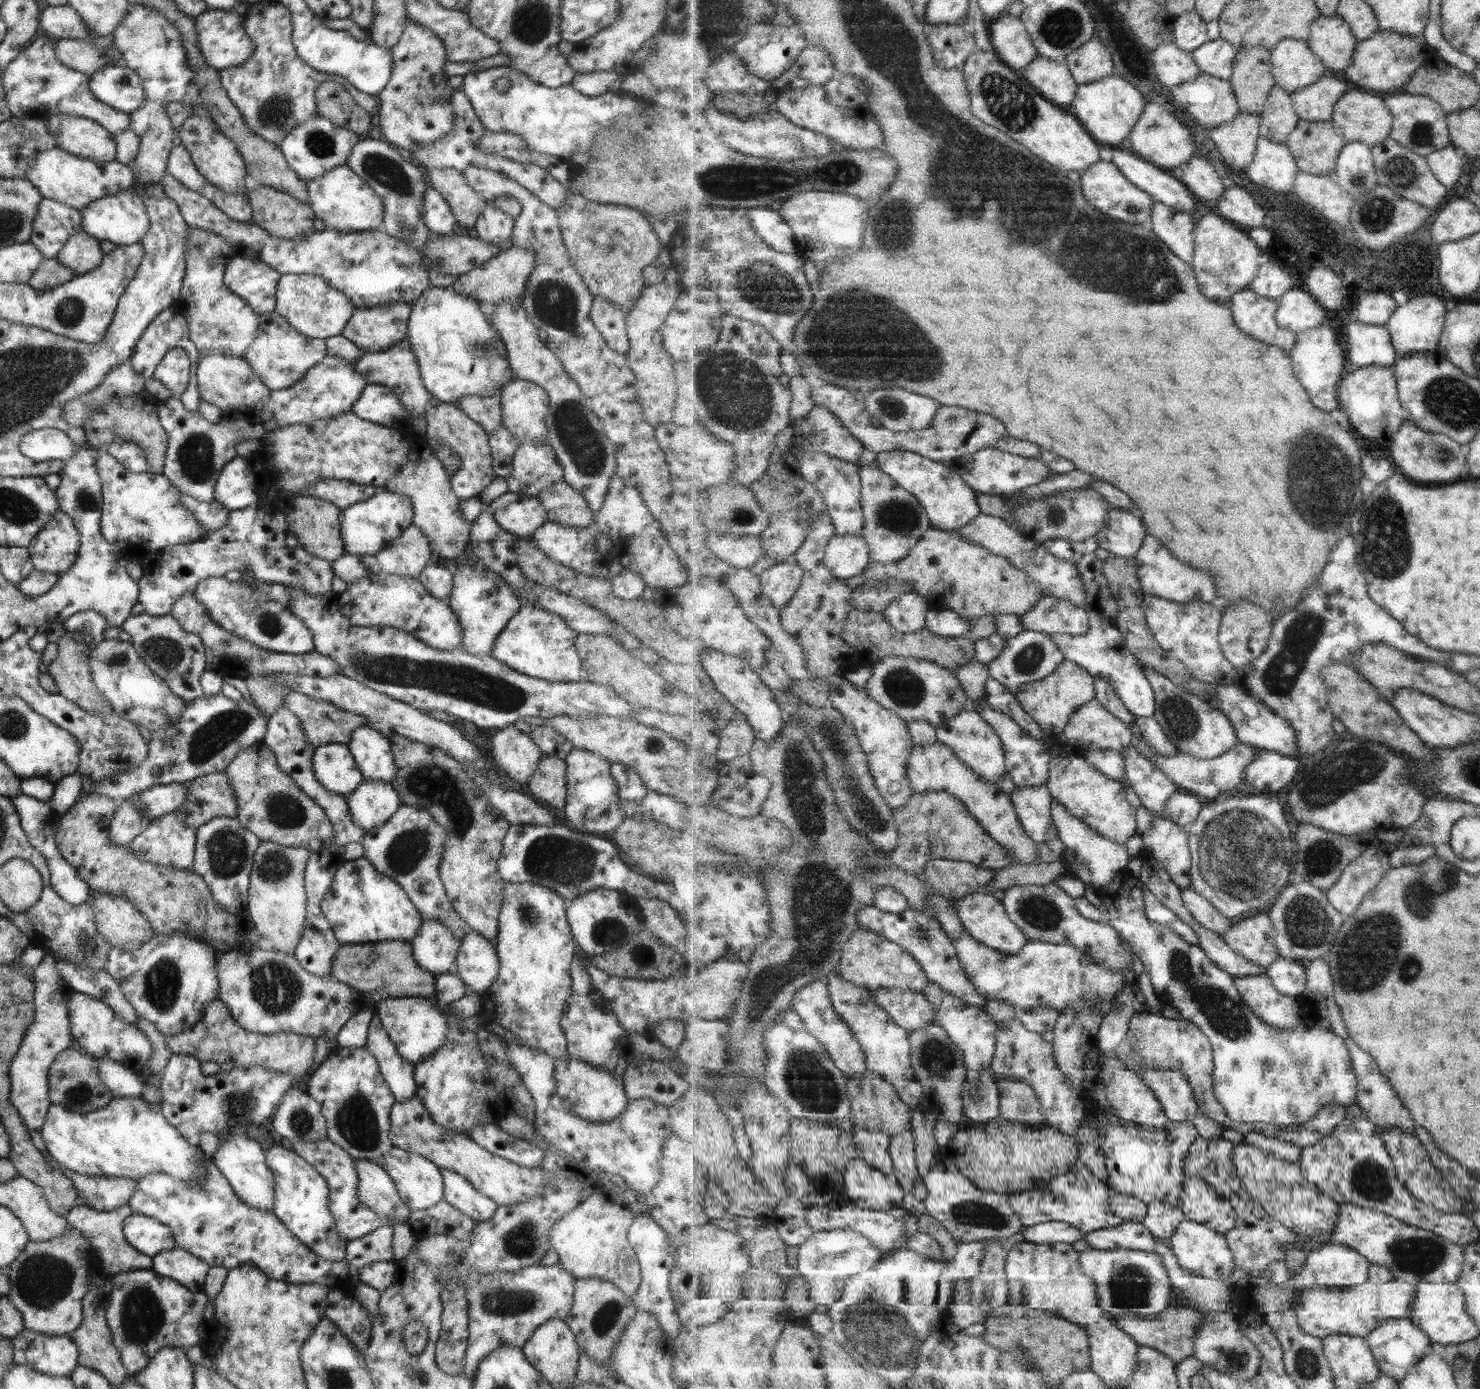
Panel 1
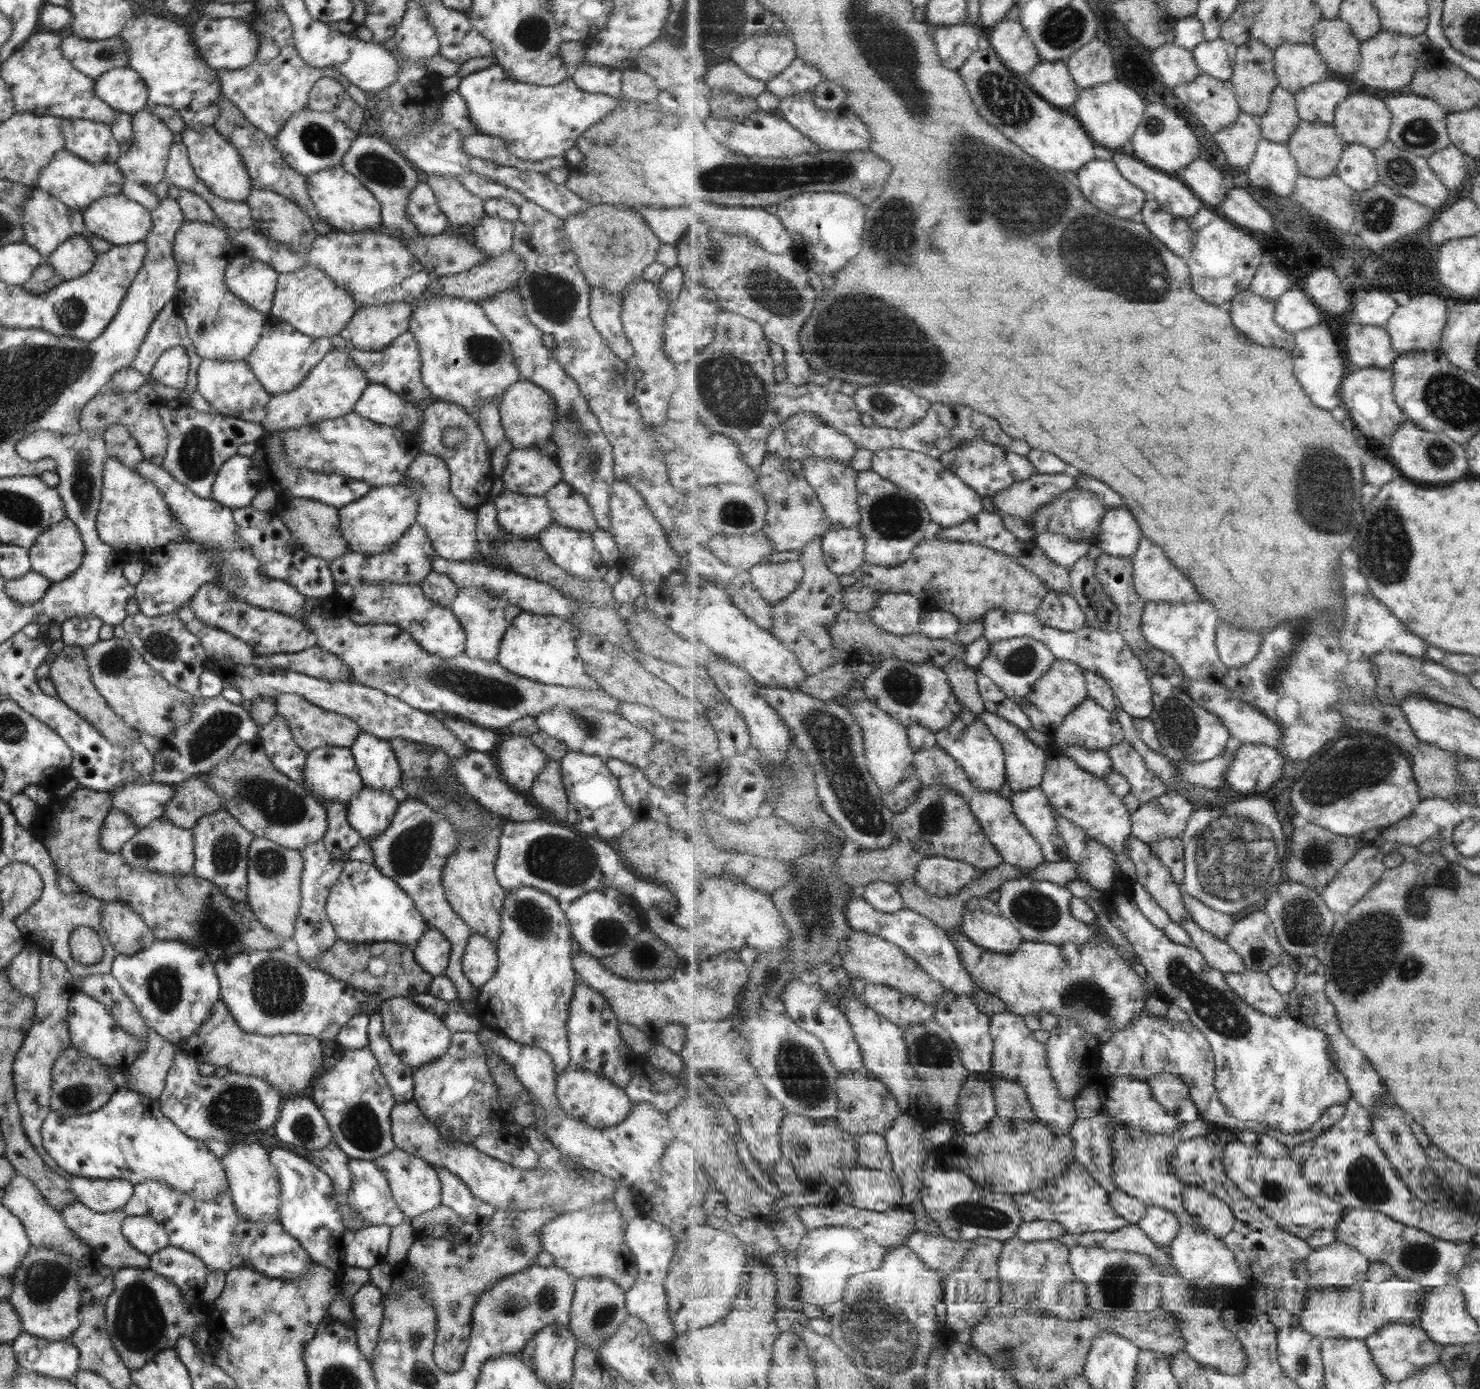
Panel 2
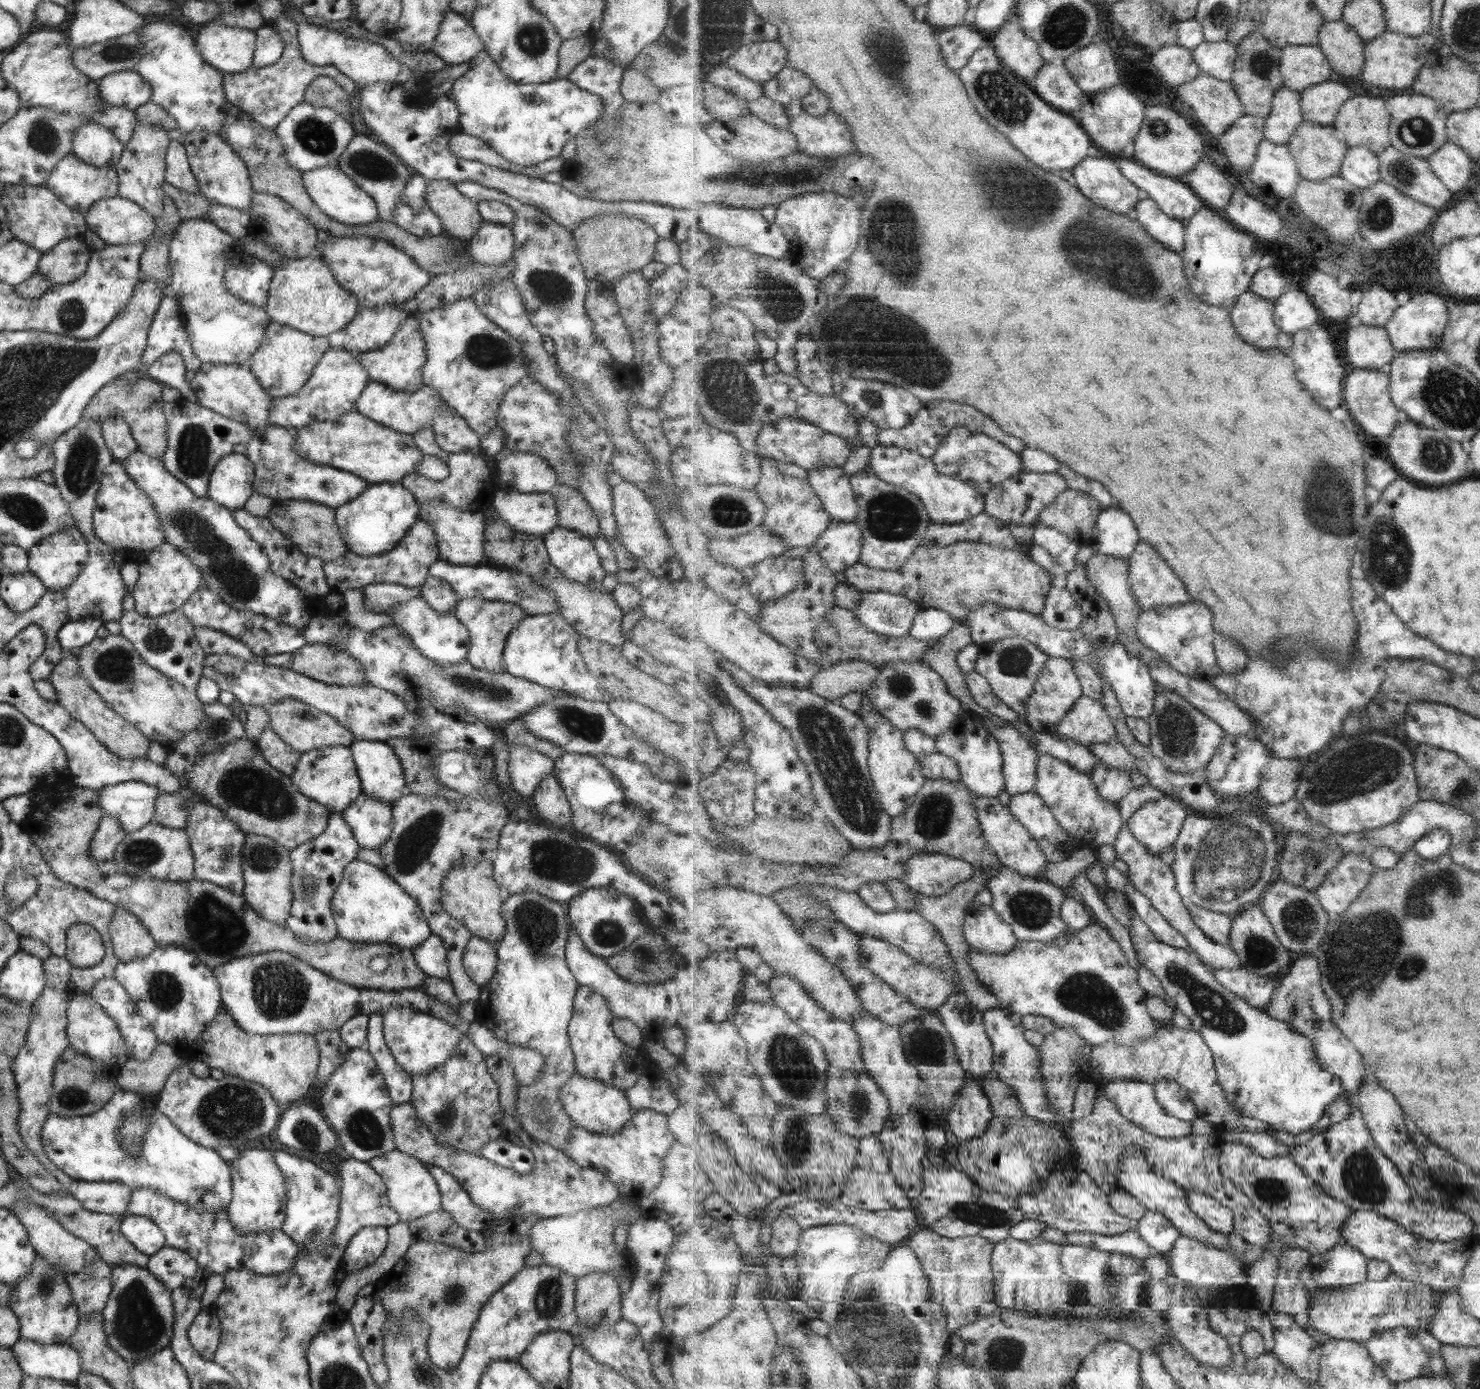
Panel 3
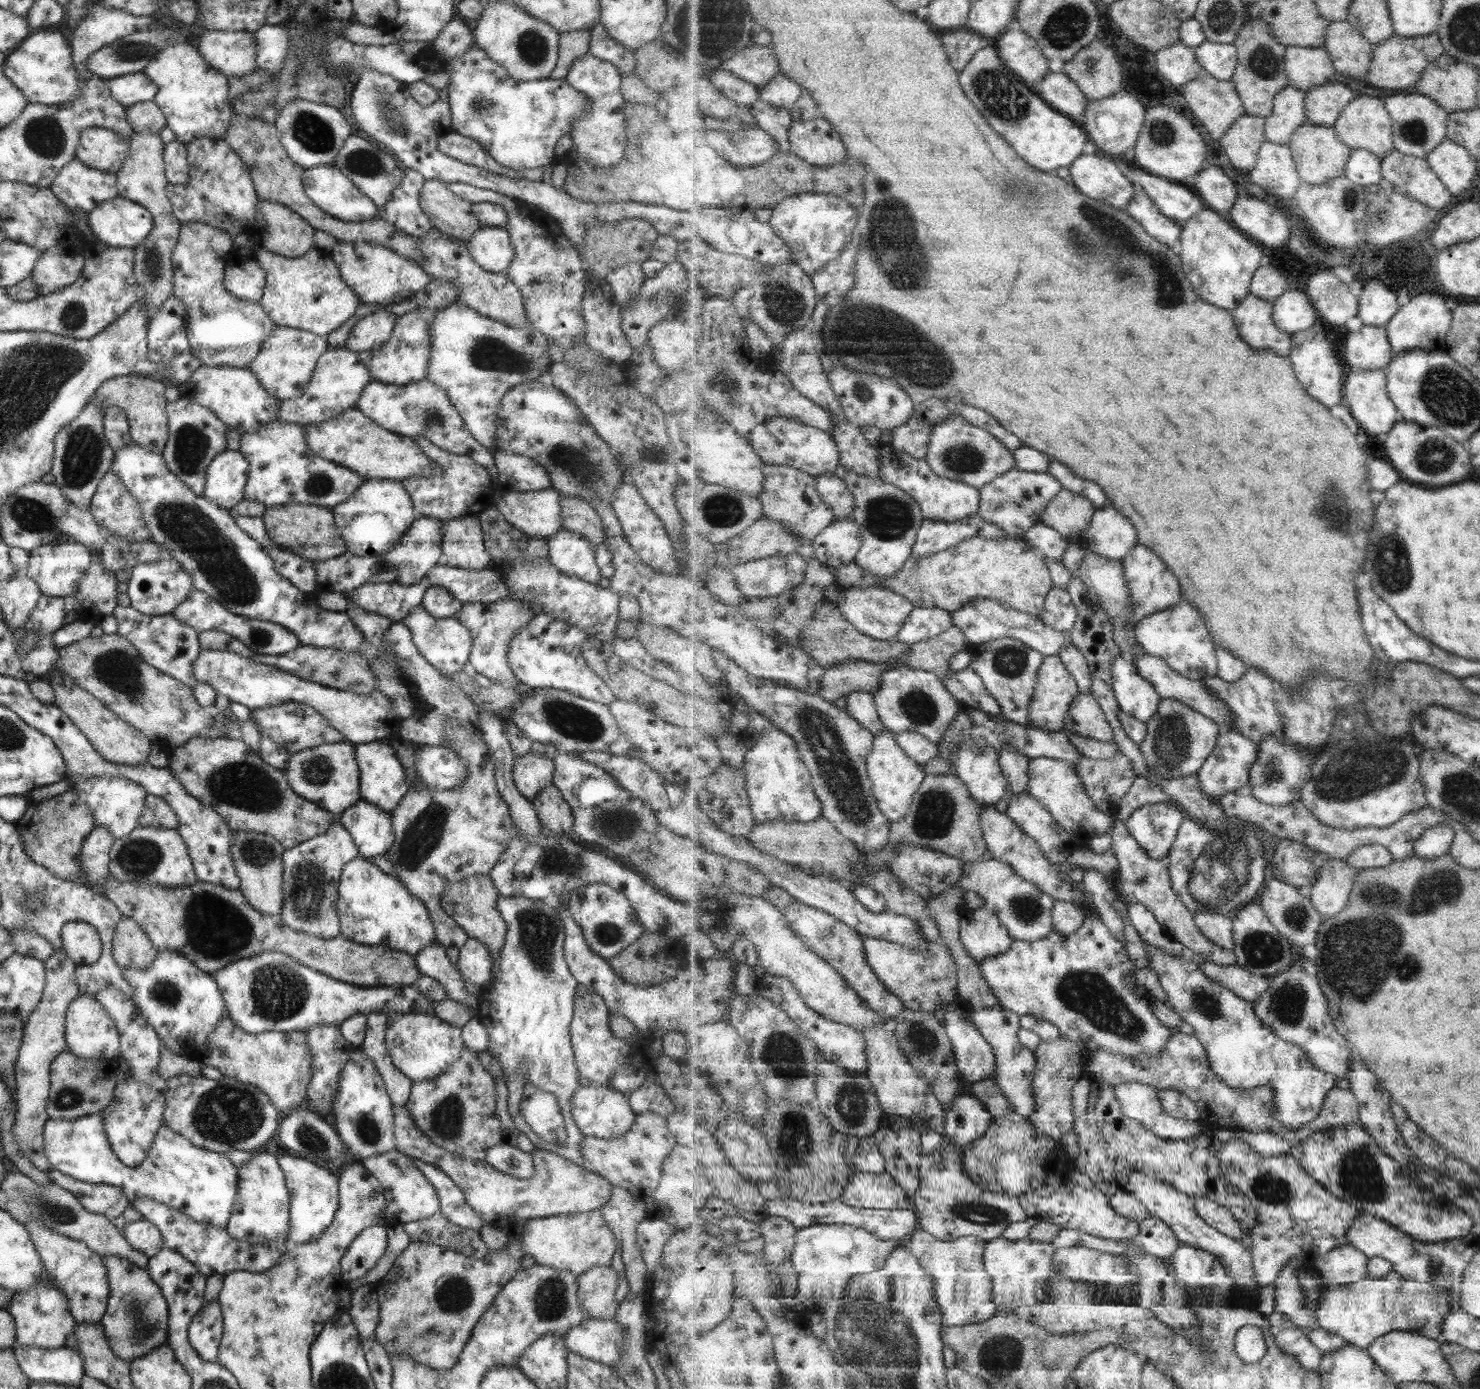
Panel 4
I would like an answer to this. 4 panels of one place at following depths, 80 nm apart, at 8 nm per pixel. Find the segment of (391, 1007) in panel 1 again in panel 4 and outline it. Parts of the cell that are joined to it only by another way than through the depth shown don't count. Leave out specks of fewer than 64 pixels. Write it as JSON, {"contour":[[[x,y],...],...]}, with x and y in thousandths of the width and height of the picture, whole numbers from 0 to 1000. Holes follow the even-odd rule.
{"contour":[[[265,729],[259,745],[259,752],[266,767],[278,779],[293,778],[303,771],[310,762],[312,754],[311,739],[306,739],[292,730]]]}

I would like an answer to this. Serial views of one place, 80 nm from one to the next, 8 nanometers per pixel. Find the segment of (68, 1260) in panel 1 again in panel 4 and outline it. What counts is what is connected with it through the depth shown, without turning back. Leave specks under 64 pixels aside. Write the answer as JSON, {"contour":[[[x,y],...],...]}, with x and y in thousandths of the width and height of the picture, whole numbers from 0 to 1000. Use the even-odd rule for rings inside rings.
{"contour":[[[28,916],[26,923],[22,927],[9,932],[4,945],[8,947],[10,952],[8,971],[11,969],[26,969],[32,972],[41,970],[51,954],[48,945],[47,945],[45,935],[43,934],[43,931],[40,931],[39,927],[34,924],[30,916]]]}

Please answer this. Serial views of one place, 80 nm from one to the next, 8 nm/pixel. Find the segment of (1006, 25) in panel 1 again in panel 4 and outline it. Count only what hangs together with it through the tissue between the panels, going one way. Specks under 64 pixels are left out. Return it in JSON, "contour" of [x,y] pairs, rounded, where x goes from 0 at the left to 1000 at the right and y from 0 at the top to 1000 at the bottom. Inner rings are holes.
{"contour":[[[691,20],[679,22],[672,32],[678,45],[695,61],[703,59],[709,52],[701,30]]]}

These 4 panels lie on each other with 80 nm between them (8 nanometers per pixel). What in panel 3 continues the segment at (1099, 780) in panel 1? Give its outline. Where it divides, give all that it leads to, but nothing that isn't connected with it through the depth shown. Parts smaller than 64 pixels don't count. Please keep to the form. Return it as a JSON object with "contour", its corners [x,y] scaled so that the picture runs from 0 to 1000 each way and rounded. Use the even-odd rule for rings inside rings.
{"contour":[[[709,543],[702,546],[702,563],[699,570],[705,574],[706,579],[712,585],[720,599],[727,603],[739,605],[741,608],[753,608],[756,599],[762,590],[759,590],[755,578],[743,572],[743,568],[736,557],[729,555],[720,548],[717,548]]]}

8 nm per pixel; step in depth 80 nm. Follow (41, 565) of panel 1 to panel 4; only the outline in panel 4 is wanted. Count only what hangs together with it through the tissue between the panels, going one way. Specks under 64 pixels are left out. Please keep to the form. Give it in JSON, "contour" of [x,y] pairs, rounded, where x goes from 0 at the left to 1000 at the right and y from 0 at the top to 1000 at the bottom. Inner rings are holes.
{"contour":[[[43,387],[37,392],[30,392],[19,397],[20,403],[17,408],[18,414],[25,421],[29,429],[44,431],[53,425],[53,420],[61,407],[60,397],[53,390]]]}

